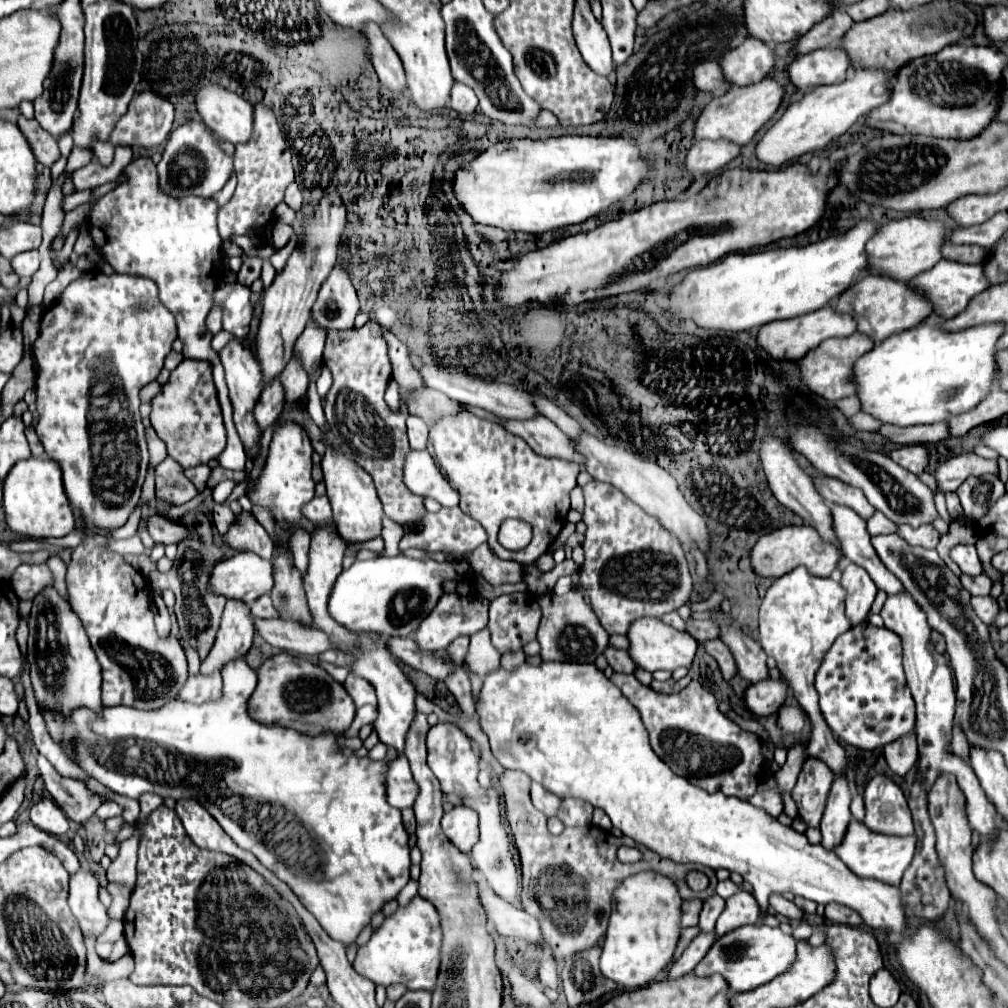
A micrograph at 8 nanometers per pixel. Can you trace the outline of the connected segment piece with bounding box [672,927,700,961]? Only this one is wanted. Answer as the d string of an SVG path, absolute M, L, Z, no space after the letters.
M688 927L688 929L682 929L682 933L680 933L680 941L678 941L678 947L676 947L676 953L674 953L674 957L672 957L672 961L676 961L680 955L682 955L682 951L688 947L688 943L696 937L700 933L700 929L698 927Z

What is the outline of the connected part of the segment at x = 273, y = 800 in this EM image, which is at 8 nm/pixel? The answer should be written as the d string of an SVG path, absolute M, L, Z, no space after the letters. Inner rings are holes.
M234 659L230 663L226 663L226 667L222 667L222 679L224 679L224 689L222 689L222 697L218 701L210 701L210 703L202 703L202 705L194 705L194 703L184 703L184 701L172 701L168 705L164 705L162 709L156 709L156 711L138 711L138 709L132 709L132 707L124 707L124 705L116 705L116 707L104 707L100 713L92 713L88 709L74 709L70 713L70 721L60 721L60 719L54 719L52 715L44 715L46 719L46 725L48 725L48 731L52 735L54 741L62 743L74 743L74 753L78 757L78 761L82 763L82 769L86 773L90 773L92 777L96 777L102 785L106 785L108 789L112 789L114 793L118 795L124 795L124 797L130 797L130 799L140 799L140 795L144 793L156 793L160 797L172 797L176 801L180 799L196 799L204 809L208 809L208 813L220 823L220 827L232 837L232 841L254 853L262 865L266 865L270 871L276 873L278 879L282 879L284 883L290 885L290 889L296 893L296 897L300 899L300 903L318 919L318 923L322 925L322 929L332 937L332 939L338 939L342 943L350 943L358 937L358 933L362 931L364 925L370 923L370 917L374 911L382 909L382 905L396 897L400 893L400 889L408 883L410 879L410 849L408 849L408 833L404 829L404 823L402 823L402 815L398 809L394 809L392 805L388 805L386 801L386 785L384 785L384 773L386 773L386 763L384 761L370 761L370 759L356 759L356 757L350 757L350 763L348 763L348 757L344 757L340 753L340 747L336 745L336 735L332 733L326 733L326 735L318 735L318 737L308 737L308 735L300 735L298 731L294 729L282 729L282 727L274 727L274 725L262 725L258 721L254 721L250 715L248 715L248 699L256 687L256 671L252 671L244 659ZM230 797L240 797L240 799L250 799L254 805L258 805L254 809L254 805L250 807L250 817L248 817L248 823L250 827L254 829L254 833L246 831L244 825L240 821L234 821L230 813L222 811L222 803L228 801ZM276 855L280 861L284 861L290 869L294 869L296 873L310 873L310 875L296 875L294 871L290 871L284 863L280 863L276 859Z

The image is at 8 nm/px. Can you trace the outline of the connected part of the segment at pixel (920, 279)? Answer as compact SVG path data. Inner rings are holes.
M942 259L938 265L934 265L930 271L920 273L918 277L908 281L916 291L922 291L934 305L934 309L940 309L940 313L946 319L956 317L958 313L962 313L966 309L966 305L982 291L986 291L990 287L990 281L984 273L984 265L968 265L968 263L958 263L958 261L950 261L950 259Z

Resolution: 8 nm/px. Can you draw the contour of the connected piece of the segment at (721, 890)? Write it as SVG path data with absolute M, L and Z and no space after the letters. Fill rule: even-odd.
M726 879L726 881L720 881L718 883L718 887L716 887L716 893L720 895L720 897L724 897L724 899L728 899L728 897L732 897L734 893L738 893L740 889L738 889L738 885L734 885L730 879Z

